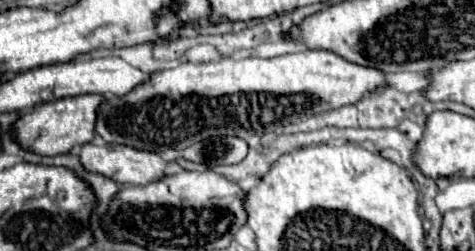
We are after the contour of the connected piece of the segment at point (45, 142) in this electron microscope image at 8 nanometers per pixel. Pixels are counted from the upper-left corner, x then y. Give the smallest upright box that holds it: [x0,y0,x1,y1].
[17,96,103,156]

